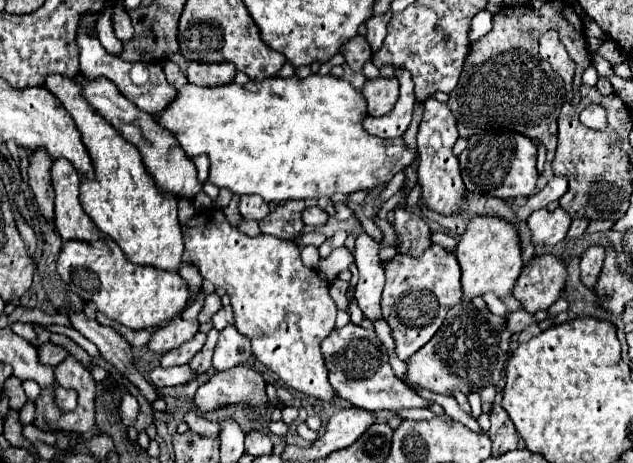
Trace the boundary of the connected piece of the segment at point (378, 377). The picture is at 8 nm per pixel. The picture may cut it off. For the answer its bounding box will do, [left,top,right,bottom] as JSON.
[322,323,430,411]

